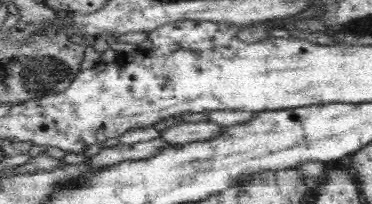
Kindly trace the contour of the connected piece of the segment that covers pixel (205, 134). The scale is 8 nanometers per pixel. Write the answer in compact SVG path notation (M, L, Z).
M189 119L180 124L174 122L164 126L160 130L160 137L176 145L198 142L198 140L210 140L214 136L220 136L222 132L224 132L224 127L210 120Z

